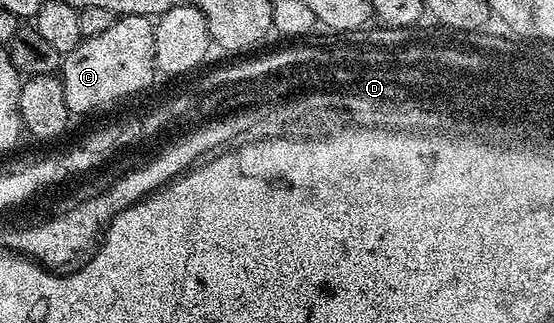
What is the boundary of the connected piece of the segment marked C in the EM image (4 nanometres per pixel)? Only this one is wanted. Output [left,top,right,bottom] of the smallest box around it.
[61,16,155,114]

